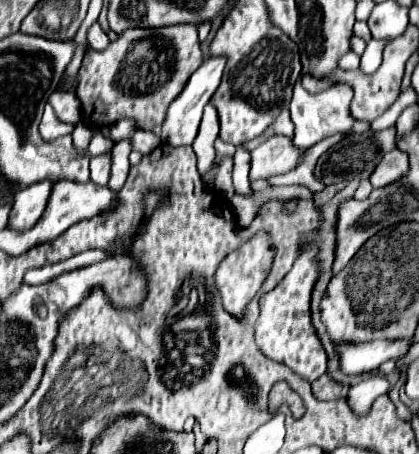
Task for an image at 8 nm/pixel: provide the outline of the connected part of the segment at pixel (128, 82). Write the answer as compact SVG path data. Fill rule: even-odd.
M172 25L160 29L126 29L116 41L112 41L104 51L86 51L76 85L76 97L84 105L84 115L88 109L96 109L96 119L100 117L100 129L114 125L120 119L134 119L138 129L152 131L156 125L162 125L168 105L184 89L188 77L202 63L202 51L198 43L198 33L194 25Z

